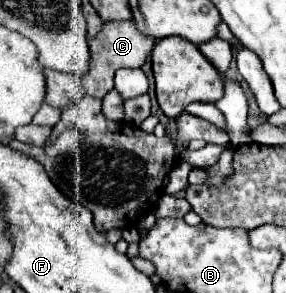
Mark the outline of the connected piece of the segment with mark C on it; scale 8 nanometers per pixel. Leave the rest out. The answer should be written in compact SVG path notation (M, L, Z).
M121 20L121 22L107 22L103 30L89 40L89 50L91 50L91 70L81 78L81 84L85 86L85 92L93 98L103 98L111 88L113 88L113 74L119 68L137 68L143 66L149 52L155 46L155 38L141 34L135 28L133 20Z

